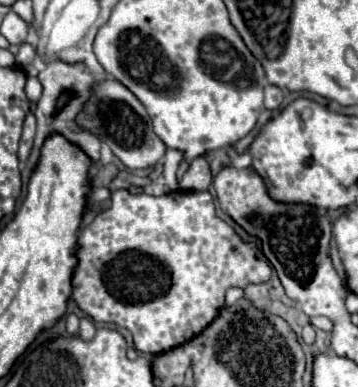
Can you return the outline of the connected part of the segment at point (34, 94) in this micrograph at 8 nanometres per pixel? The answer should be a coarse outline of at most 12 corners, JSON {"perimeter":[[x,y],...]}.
{"perimeter":[[29,78],[25,92],[31,102],[41,98],[39,78]]}

